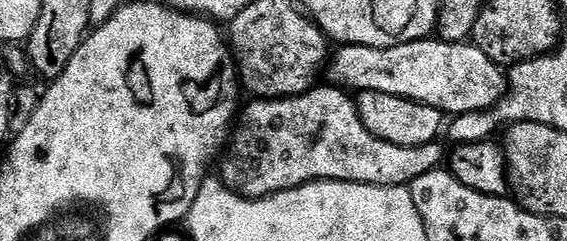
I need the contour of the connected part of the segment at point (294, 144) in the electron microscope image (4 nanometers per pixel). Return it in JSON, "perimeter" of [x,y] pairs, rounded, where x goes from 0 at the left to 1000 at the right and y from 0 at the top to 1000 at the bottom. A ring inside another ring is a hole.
{"perimeter":[[[589,353],[563,357],[550,357],[547,378],[501,411],[444,407],[443,432],[420,465],[418,506],[390,643],[393,680],[383,710],[384,739],[406,793],[434,826],[464,826],[469,809],[487,809],[564,751],[642,759],[653,776],[718,776],[758,730],[753,722],[780,660],[783,672],[790,656],[790,614],[781,614],[774,585],[750,602],[693,602],[693,585],[658,568],[658,552],[644,535],[633,456],[610,373]]]}

